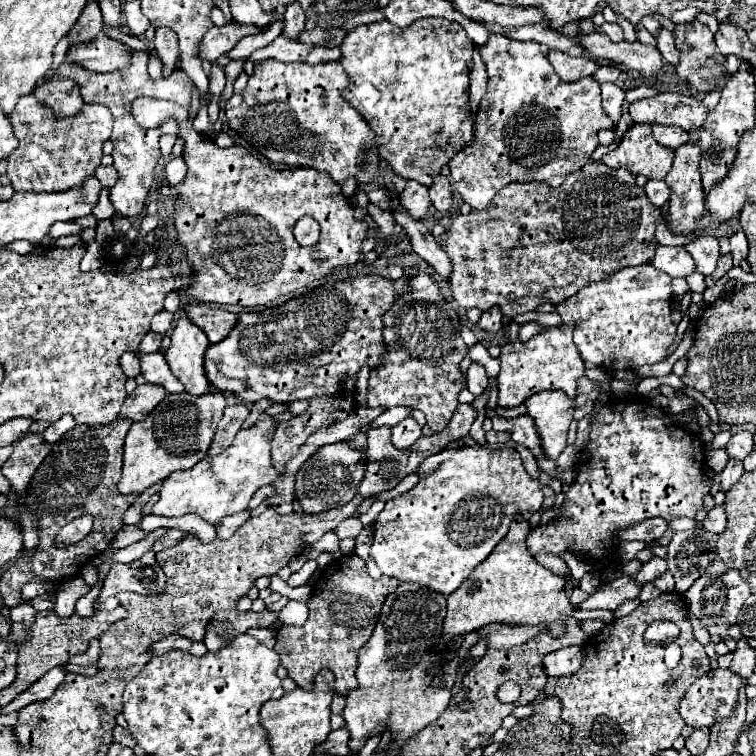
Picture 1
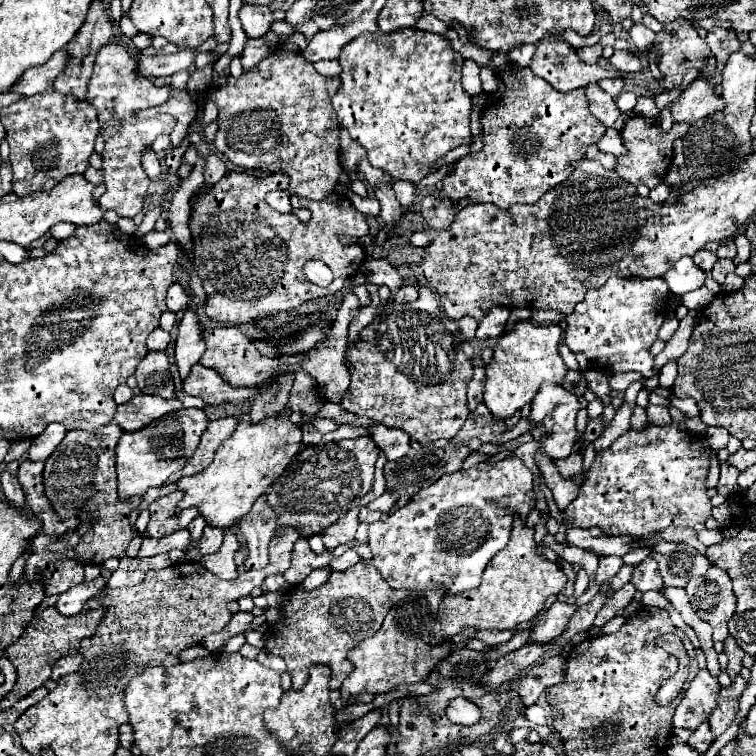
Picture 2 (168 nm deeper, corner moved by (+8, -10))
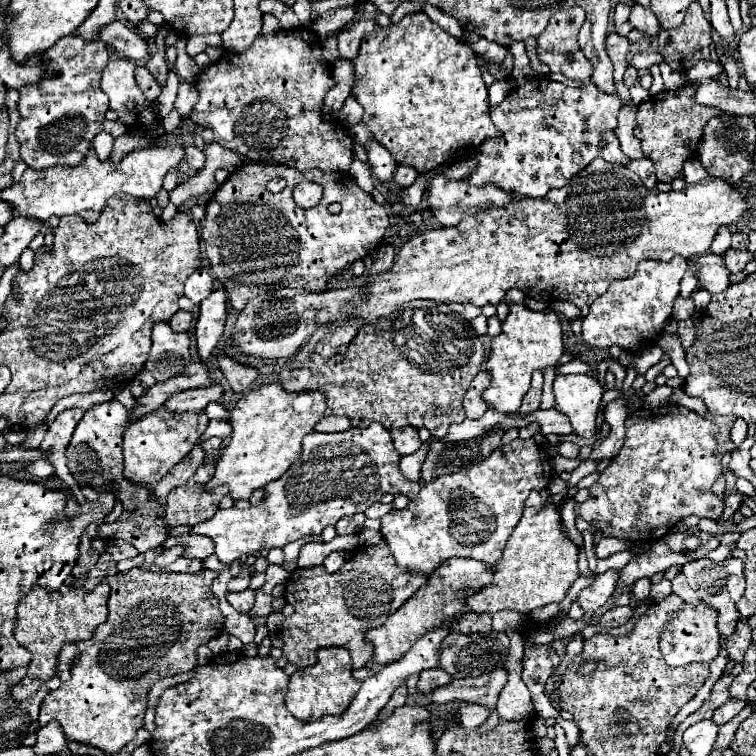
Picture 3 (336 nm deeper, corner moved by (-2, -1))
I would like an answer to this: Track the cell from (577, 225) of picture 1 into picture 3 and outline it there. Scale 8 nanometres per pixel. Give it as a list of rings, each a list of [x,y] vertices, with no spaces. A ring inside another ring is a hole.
[[[595,159],[595,163],[587,165],[579,175],[575,175],[567,187],[553,189],[545,197],[525,197],[505,209],[491,207],[475,215],[463,215],[457,227],[429,229],[415,235],[403,243],[393,267],[373,279],[361,275],[349,281],[337,281],[323,291],[279,289],[275,295],[251,299],[235,321],[231,345],[237,347],[243,355],[253,355],[259,359],[287,359],[293,357],[325,323],[335,323],[341,327],[343,323],[359,321],[359,329],[365,325],[377,325],[381,317],[389,317],[395,309],[415,299],[431,299],[437,303],[473,303],[479,307],[487,303],[497,305],[513,287],[521,289],[527,297],[533,299],[571,301],[579,307],[581,317],[585,317],[591,303],[603,295],[603,291],[607,291],[613,281],[635,275],[639,261],[669,261],[673,255],[695,259],[709,251],[711,241],[721,225],[739,223],[745,211],[747,201],[733,185],[725,183],[723,179],[709,177],[701,183],[687,185],[683,191],[661,193],[657,189],[647,189],[627,167]]]

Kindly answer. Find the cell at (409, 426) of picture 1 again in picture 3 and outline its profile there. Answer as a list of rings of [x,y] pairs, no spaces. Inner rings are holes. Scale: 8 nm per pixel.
[[[413,427],[391,429],[391,437],[393,437],[393,443],[395,443],[395,449],[401,455],[411,455],[411,453],[415,453],[421,447],[417,429],[413,429]]]

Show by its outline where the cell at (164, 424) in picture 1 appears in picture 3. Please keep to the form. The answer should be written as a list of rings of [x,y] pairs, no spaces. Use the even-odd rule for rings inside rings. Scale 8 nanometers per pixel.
[[[165,407],[145,415],[143,419],[129,423],[123,433],[125,477],[141,485],[157,483],[159,479],[163,479],[163,475],[169,473],[171,467],[175,467],[195,447],[207,425],[209,425],[209,417],[205,415],[205,411],[177,415]]]

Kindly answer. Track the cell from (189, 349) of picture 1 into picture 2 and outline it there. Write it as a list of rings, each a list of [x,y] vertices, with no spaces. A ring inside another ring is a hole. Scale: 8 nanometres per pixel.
[[[187,310],[179,322],[179,330],[175,338],[175,362],[179,368],[181,380],[187,378],[191,366],[199,362],[203,352],[205,352],[205,340],[201,338],[199,318]]]

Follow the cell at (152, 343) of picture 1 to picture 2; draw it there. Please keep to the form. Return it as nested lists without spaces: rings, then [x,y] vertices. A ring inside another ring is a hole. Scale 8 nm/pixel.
[[[155,328],[149,334],[149,338],[147,338],[147,350],[149,352],[153,352],[153,350],[165,350],[167,344],[169,344],[169,340],[171,340],[171,336],[167,332],[163,332],[161,328]]]

